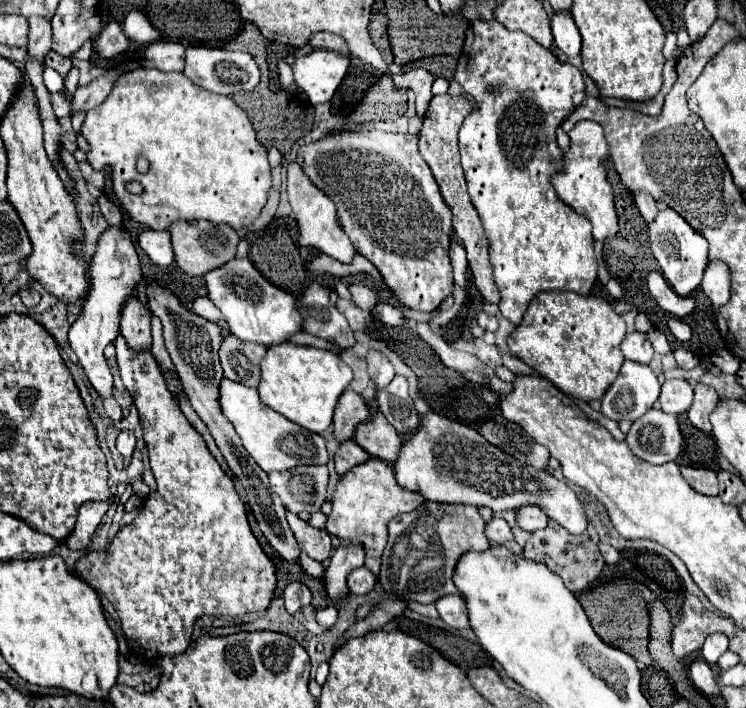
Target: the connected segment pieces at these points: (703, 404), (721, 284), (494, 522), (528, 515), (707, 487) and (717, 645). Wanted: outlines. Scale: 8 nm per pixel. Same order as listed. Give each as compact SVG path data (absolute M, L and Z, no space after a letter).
M704 384L694 386L694 402L688 410L688 418L698 430L702 430L702 432L712 430L712 424L710 424L708 416L718 406L718 400L720 400L720 396L714 388L704 386Z
M712 260L702 278L702 290L714 306L722 306L730 300L730 270L724 262Z
M496 516L486 524L486 534L492 546L504 546L508 540L514 540L514 532L510 524L504 518L496 518Z
M524 506L520 510L516 510L516 520L518 520L518 526L526 532L536 532L536 530L544 530L548 526L548 516L536 508L536 506Z
M684 466L682 468L682 476L686 478L686 482L696 492L700 492L704 496L716 496L718 494L718 480L716 480L716 472L714 470Z
M716 632L716 634L710 634L702 646L702 658L708 662L708 664L716 664L718 658L728 650L728 636L722 634L722 632Z

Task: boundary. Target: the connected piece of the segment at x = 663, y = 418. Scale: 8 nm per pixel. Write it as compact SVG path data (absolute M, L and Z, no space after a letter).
M654 408L648 410L630 426L626 444L638 458L650 464L676 460L682 450L682 434L676 416Z

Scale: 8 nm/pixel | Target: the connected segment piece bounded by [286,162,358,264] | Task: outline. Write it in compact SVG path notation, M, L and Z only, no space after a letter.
M296 162L288 166L288 188L286 190L288 190L288 200L290 200L290 206L292 206L296 222L298 222L300 244L314 246L320 252L324 252L344 264L350 264L358 252L350 244L348 236L344 236L344 232L340 232L340 224L336 224L336 206L332 204L332 200L328 200L328 196L324 196L324 192L320 192L308 180L308 176L302 172L302 168Z

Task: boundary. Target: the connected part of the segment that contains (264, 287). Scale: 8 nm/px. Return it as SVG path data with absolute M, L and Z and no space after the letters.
M230 260L224 268L208 272L204 276L208 298L220 308L230 332L246 342L258 342L266 348L290 342L290 338L302 332L302 314L296 306L296 296L270 284L250 260Z

